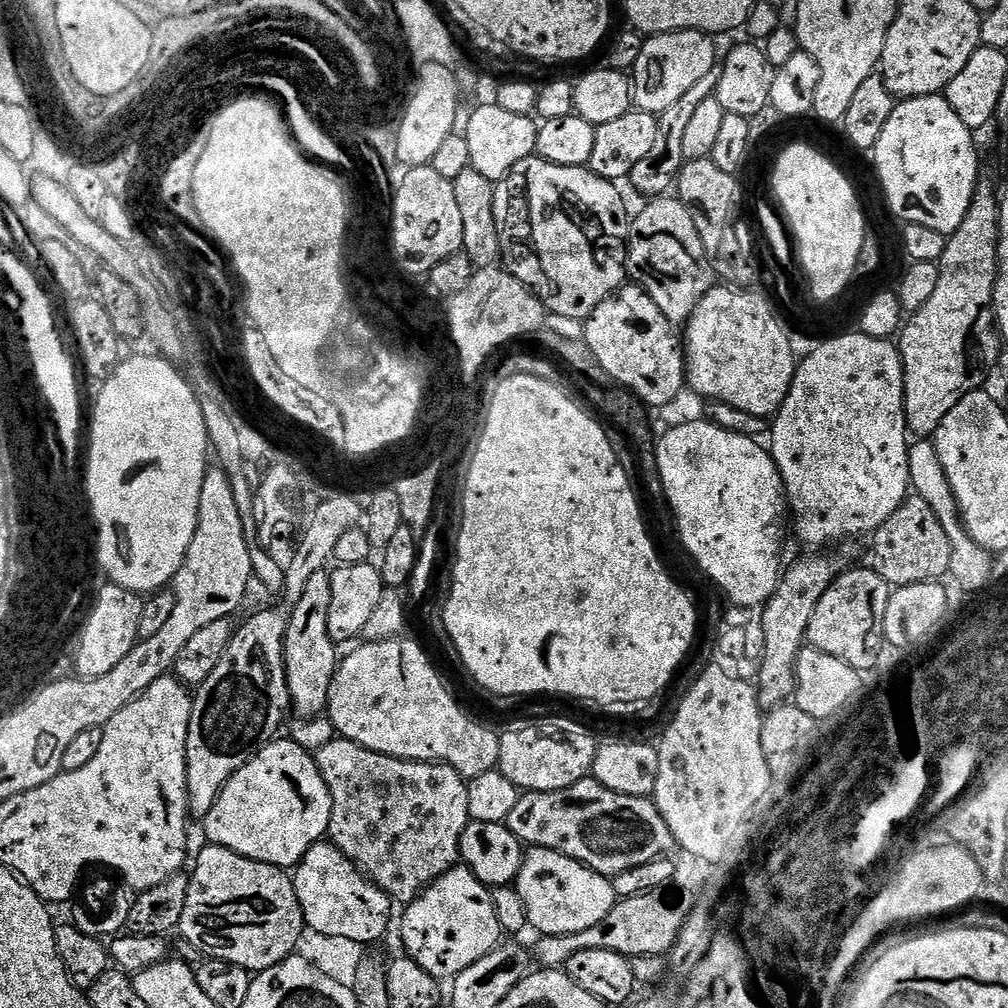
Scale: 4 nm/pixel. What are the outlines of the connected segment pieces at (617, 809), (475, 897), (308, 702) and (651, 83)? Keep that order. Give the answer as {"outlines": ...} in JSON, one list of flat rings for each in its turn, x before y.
{"outlines":[[[595,778,579,780,574,782,574,786,557,792,524,792,518,802,514,802,514,810,510,810,506,823,520,839,521,845,561,852,609,878,634,870,634,866,667,857,671,853,668,851,677,847,675,838,670,834,670,826,666,826,662,814,658,814,655,799,618,794,602,786]],[[463,866,451,868,431,881,416,899,403,909,404,917,400,920,400,940,404,943,407,959,418,962,426,974,441,982,451,981,462,970,474,966,474,962,491,952,502,940,502,929,498,914,494,914,494,902,488,885,483,884,471,870]],[[327,571,315,572,307,582,301,601,294,608,289,620,284,640,284,677,288,683,288,698,291,707,296,708,295,715,300,718,319,717,328,707,330,682,336,673,338,655,336,656,337,641,330,638,328,619,330,618,330,575]],[[661,32,647,37,638,60,630,69,632,98,642,112,664,112,692,86,697,85,718,62,713,37,707,32]]]}

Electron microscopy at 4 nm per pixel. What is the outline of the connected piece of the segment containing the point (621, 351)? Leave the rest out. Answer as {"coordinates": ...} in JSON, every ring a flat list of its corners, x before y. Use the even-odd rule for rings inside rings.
{"coordinates":[[625,283,614,294,607,296,583,323,583,339,590,346,594,358,598,358,605,377,612,379,613,376,617,385,633,392,649,409,659,410,664,403,670,402,686,388,686,357,681,337,666,314,662,314,662,310,654,306,654,298,650,298,650,294,646,294,646,290,640,285]]}

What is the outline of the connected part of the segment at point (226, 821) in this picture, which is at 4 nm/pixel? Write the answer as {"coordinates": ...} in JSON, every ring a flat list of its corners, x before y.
{"coordinates":[[277,738,273,740,271,744,265,744,255,756,250,758,250,762,246,762,246,766,242,766,230,779,228,779,226,786,218,794,218,798,214,802,210,814,203,817,202,824,204,824,205,834,208,835,208,838,206,838,208,844,221,844,223,848,234,850,238,854,242,854,251,860,266,862,267,864,274,865,276,868,292,870,299,864,302,857,306,854,306,850,310,850,310,846,321,843,321,841,327,837,328,827,330,826,331,809,332,799,330,798,330,790,326,786,326,782,318,770,313,753,308,752,302,746,296,744,292,739]]}

